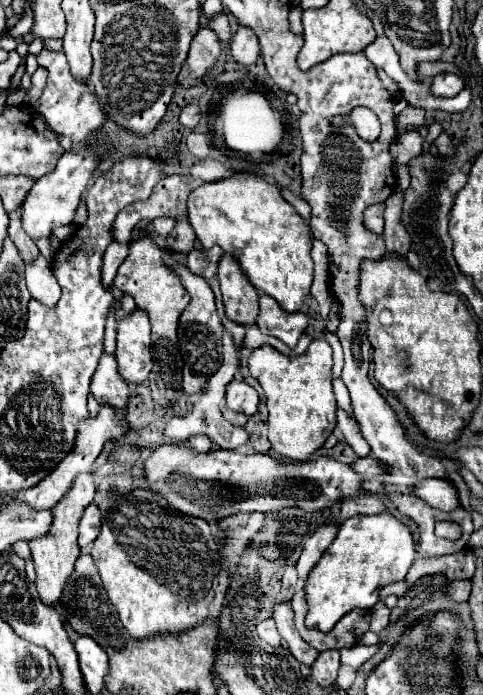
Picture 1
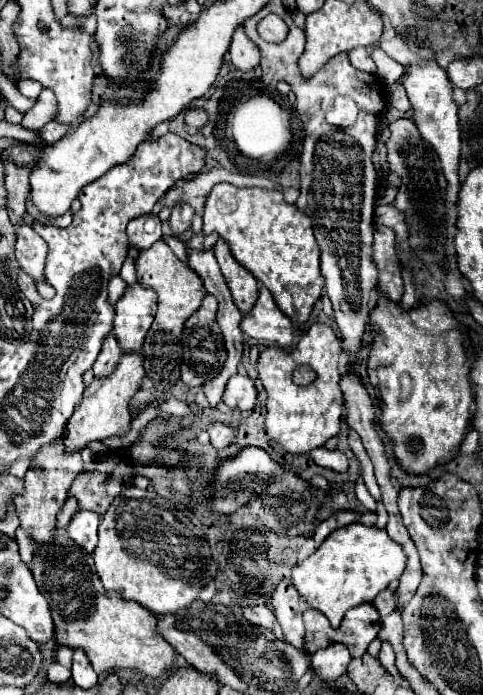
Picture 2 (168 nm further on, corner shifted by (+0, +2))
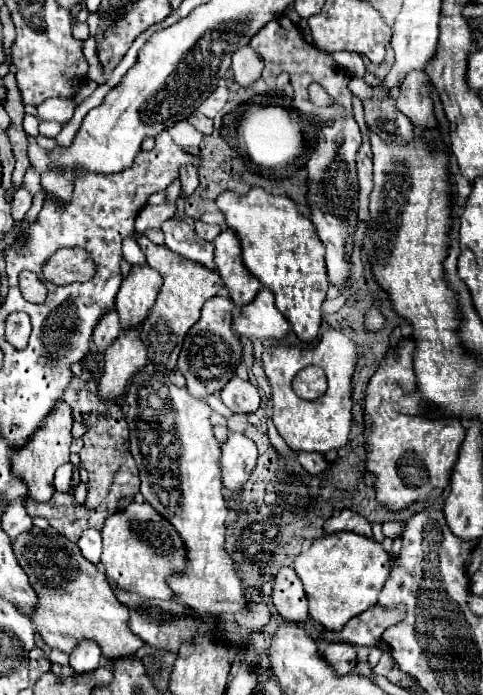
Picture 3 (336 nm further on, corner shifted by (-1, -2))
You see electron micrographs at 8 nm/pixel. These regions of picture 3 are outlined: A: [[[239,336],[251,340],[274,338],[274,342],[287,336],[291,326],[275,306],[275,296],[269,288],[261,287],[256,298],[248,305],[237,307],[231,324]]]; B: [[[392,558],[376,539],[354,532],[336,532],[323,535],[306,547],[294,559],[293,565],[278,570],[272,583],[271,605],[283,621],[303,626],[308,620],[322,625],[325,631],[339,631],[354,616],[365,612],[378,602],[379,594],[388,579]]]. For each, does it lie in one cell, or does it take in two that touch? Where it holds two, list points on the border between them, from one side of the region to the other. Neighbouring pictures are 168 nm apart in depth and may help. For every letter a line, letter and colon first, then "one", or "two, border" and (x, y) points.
A: one
B: two, border (293, 565), (305, 593), (309, 619)

